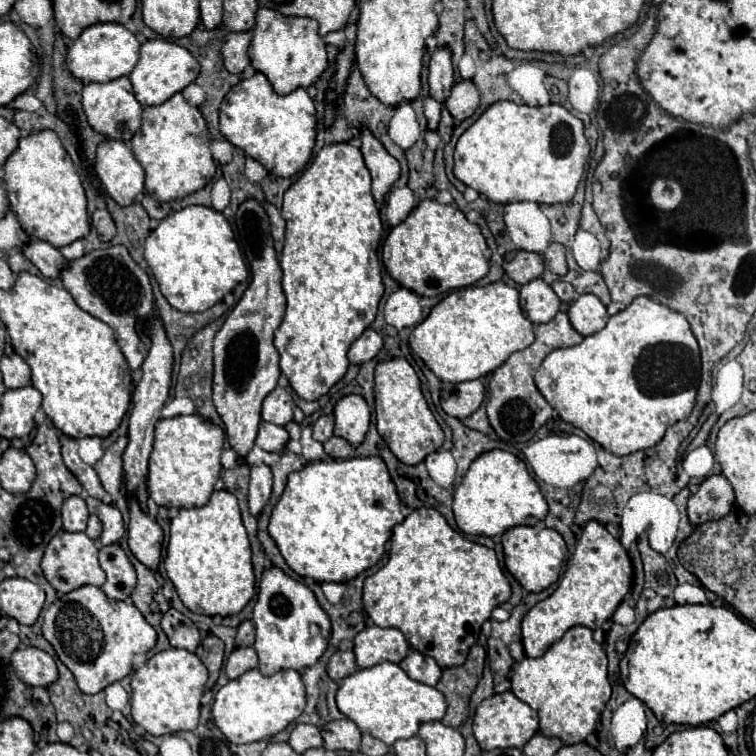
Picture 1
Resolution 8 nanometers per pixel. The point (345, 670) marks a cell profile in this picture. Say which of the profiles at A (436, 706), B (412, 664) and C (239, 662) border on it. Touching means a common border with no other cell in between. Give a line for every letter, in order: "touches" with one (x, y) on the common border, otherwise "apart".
A: touches (348, 675)
B: apart
C: apart

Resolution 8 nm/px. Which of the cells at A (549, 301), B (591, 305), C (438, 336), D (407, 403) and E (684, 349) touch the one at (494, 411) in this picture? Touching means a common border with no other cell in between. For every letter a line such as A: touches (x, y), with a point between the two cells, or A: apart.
A: touches (549, 320)
B: touches (573, 326)
C: touches (515, 351)
D: apart
E: touches (541, 363)

